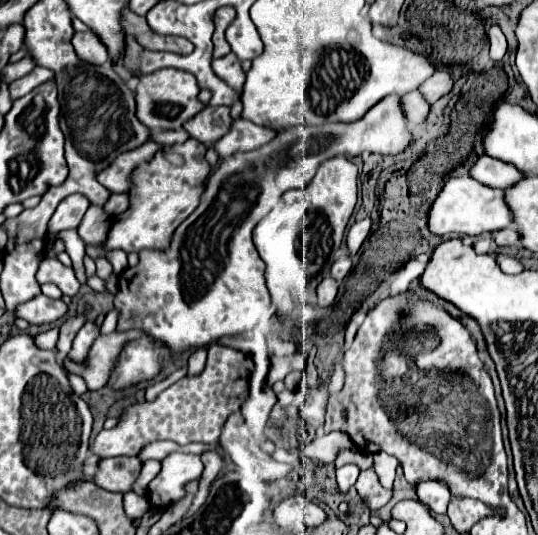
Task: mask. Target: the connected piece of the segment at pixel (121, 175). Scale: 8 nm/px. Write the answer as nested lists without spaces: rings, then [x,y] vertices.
[[[147,141],[137,149],[121,153],[107,169],[97,173],[97,181],[105,189],[109,189],[111,193],[125,193],[129,189],[127,177],[129,177],[131,169],[135,169],[137,165],[149,161],[159,149],[161,149],[161,145],[157,145],[155,141]]]

